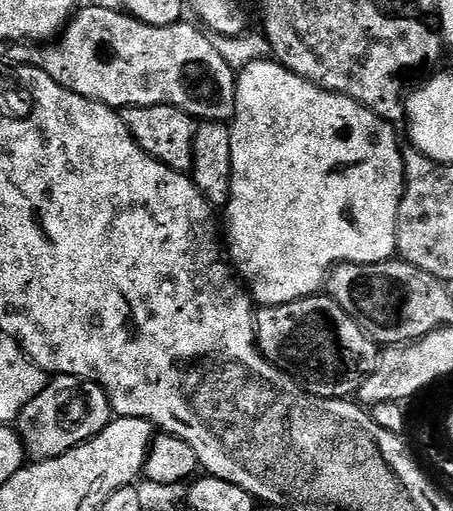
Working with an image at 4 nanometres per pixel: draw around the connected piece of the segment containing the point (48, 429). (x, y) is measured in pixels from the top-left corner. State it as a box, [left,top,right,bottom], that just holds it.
[16,375,112,460]

